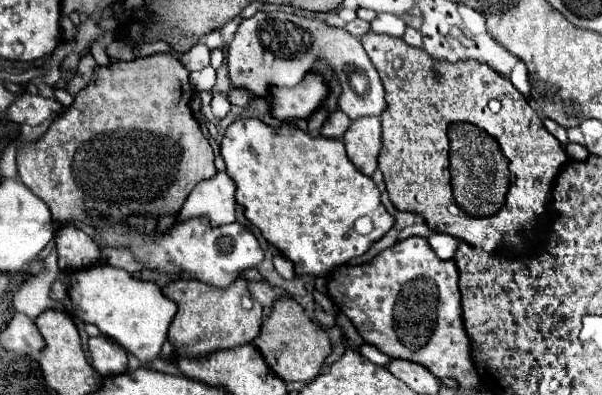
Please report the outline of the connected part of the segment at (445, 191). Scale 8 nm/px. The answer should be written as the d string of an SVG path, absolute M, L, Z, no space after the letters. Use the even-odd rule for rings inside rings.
M373 31L361 37L361 45L365 47L385 85L387 107L381 113L383 145L379 153L379 169L385 177L385 185L393 205L401 211L421 215L433 231L449 233L475 247L487 245L491 251L503 247L511 251L527 251L529 243L537 241L537 231L541 229L541 225L549 219L549 209L553 207L551 187L555 183L555 175L567 161L565 149L545 129L539 113L529 107L527 99L513 87L507 77L495 73L489 65L481 65L477 61L435 61L423 49L415 49L399 37L377 35ZM433 71L441 73L439 81L433 79ZM491 103L497 103L497 109L491 109ZM459 119L467 119L469 123L483 127L489 135L495 135L495 139L499 139L499 145L503 147L503 155L511 159L511 191L507 193L507 203L495 215L491 215L491 219L471 219L471 215L455 207L448 169L450 143L447 140L447 127Z

